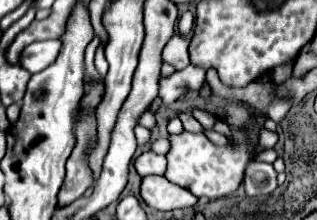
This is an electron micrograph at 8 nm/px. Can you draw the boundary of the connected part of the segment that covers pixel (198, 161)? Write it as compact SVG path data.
M190 132L170 134L168 142L170 142L170 148L166 152L168 168L166 168L164 176L170 182L190 190L194 196L208 196L210 200L232 194L244 178L246 164L258 152L258 148L254 148L254 152L250 152L246 146L240 146L240 148L214 146L202 132L200 134L190 134Z

